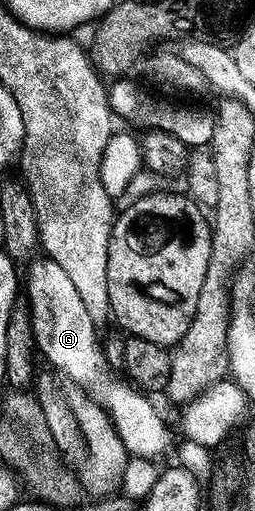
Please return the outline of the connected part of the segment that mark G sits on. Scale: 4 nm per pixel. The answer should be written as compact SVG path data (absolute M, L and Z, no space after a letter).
M50 257L39 258L30 260L27 283L25 279L25 301L31 312L32 333L38 354L43 354L53 366L67 374L80 386L80 390L86 392L88 398L95 400L106 411L128 456L156 460L157 455L165 454L171 447L171 435L158 409L147 400L150 398L144 392L122 378L119 380L111 372L95 333L96 320L89 317L89 309L85 309L85 301L81 301L81 293L77 293L77 285L73 285L69 273Z

